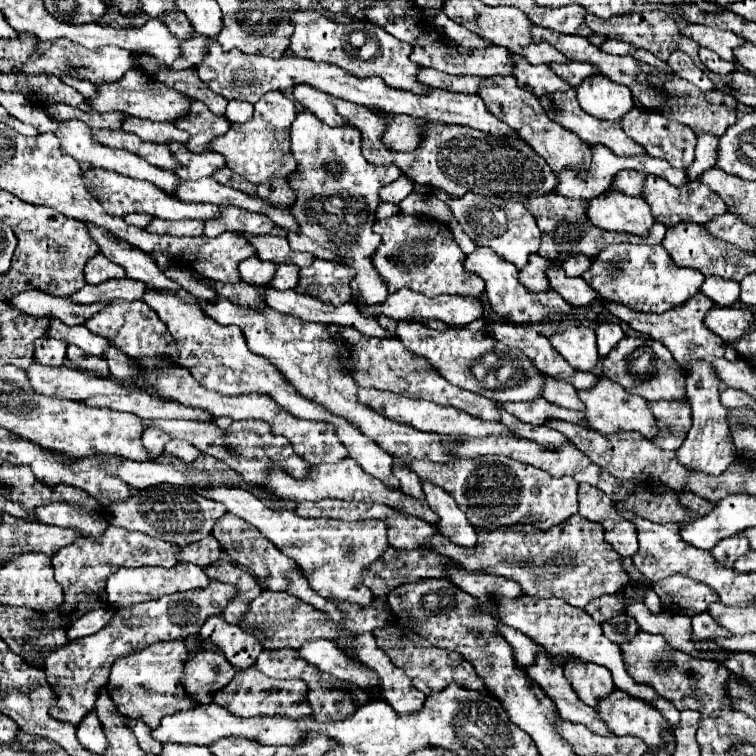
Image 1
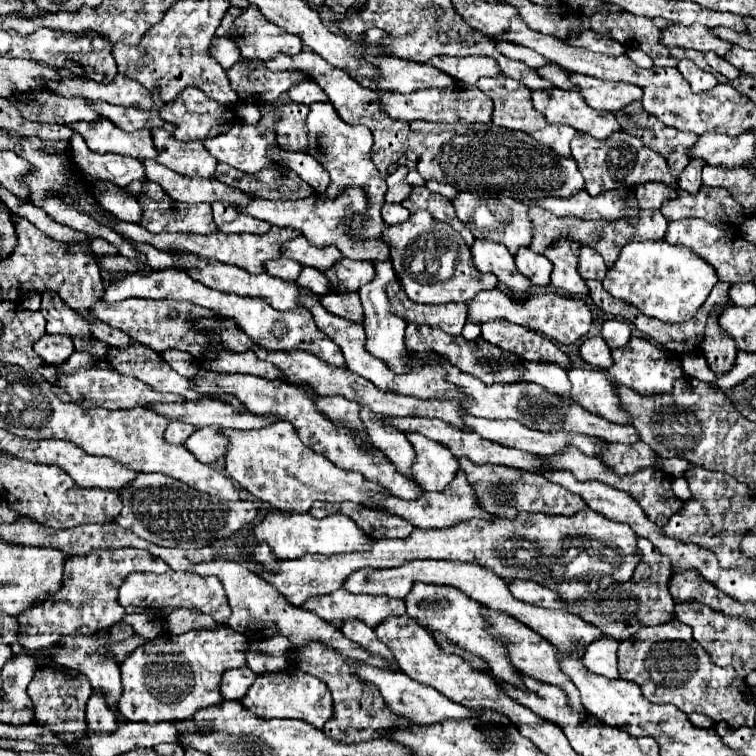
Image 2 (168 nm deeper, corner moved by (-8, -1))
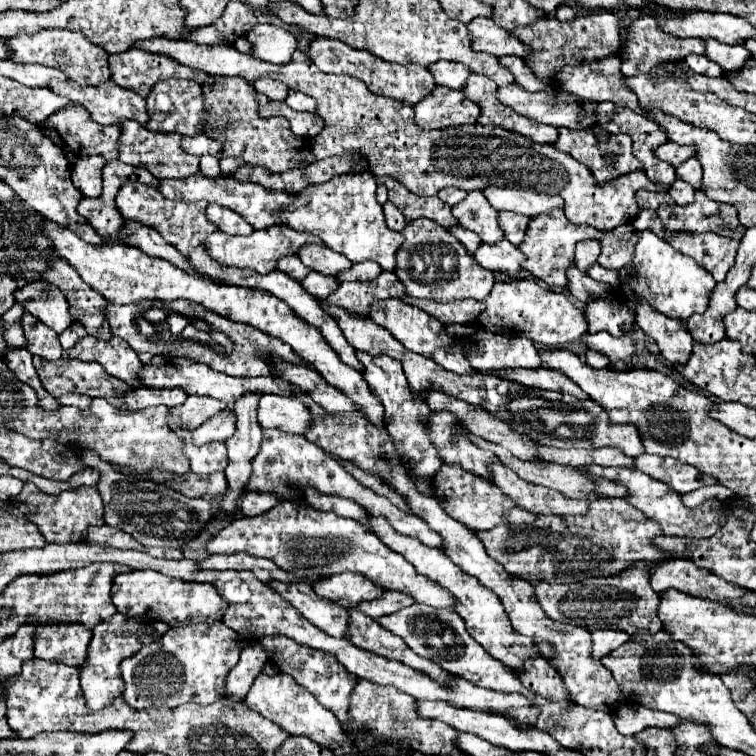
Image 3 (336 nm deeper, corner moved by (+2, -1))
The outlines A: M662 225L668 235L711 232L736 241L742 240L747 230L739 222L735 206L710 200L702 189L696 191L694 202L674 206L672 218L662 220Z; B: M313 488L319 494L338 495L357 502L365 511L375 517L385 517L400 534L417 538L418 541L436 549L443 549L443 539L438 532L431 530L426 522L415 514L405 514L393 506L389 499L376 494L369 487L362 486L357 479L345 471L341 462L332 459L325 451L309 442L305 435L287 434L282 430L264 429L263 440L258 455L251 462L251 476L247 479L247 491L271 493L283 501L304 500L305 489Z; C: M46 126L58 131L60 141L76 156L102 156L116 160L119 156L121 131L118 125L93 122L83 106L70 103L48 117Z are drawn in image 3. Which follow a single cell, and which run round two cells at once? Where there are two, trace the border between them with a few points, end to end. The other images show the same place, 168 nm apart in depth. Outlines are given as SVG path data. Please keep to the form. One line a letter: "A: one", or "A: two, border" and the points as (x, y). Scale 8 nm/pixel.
A: one
B: one
C: one

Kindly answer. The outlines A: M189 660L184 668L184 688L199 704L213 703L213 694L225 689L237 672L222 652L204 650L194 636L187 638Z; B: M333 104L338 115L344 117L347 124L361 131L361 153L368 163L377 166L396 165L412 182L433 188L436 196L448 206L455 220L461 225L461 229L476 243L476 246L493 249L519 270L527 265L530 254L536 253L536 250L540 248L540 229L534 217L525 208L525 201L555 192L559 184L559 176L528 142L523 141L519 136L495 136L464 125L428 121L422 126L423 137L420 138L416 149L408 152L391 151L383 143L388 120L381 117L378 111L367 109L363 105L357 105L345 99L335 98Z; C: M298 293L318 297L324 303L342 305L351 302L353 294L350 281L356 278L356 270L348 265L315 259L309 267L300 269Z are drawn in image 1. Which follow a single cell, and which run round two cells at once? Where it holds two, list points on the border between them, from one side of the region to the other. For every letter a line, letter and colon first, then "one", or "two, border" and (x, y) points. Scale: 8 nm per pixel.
A: one
B: two, border (435, 191), (441, 189), (451, 196), (460, 196), (470, 191), (516, 200), (524, 204)
C: one

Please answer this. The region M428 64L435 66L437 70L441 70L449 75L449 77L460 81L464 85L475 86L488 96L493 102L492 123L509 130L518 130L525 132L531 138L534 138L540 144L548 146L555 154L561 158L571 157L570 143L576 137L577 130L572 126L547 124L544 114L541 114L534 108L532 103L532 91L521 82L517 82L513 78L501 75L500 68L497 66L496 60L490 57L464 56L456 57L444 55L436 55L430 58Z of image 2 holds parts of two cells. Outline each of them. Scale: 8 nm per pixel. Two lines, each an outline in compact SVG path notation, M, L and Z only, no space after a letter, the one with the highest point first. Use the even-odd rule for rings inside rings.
M444 54L430 58L428 64L464 85L475 86L480 78L501 75L496 60L490 57L456 57Z
M499 75L495 77L483 77L476 82L475 87L480 89L485 96L488 96L493 102L492 123L502 128L509 130L518 130L525 132L531 138L534 138L540 144L548 146L555 154L561 158L571 157L570 143L576 137L577 130L572 129L572 126L547 124L544 114L541 114L534 108L532 103L532 91L521 82L517 82L513 78Z

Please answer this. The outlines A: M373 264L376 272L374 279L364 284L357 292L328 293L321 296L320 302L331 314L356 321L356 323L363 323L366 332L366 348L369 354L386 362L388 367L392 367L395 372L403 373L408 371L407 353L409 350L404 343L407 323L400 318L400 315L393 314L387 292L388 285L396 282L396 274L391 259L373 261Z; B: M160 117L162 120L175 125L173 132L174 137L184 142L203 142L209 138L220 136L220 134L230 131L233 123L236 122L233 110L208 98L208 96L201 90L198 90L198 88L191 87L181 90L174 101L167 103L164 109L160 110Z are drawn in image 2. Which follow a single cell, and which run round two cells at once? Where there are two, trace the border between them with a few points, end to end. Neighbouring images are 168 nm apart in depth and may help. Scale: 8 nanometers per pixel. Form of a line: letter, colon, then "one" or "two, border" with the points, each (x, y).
A: two, border (358, 291), (357, 294), (362, 306), (363, 322)
B: one

